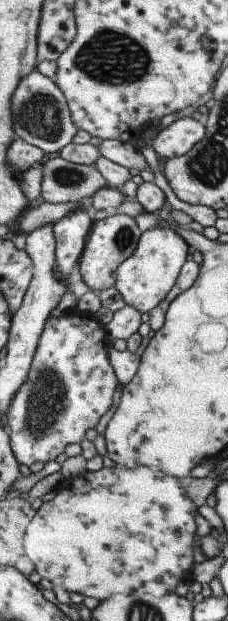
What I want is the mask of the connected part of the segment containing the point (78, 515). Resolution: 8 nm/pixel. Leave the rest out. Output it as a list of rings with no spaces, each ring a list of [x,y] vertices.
[[[104,467],[103,469],[93,473],[82,475],[73,475],[64,478],[61,482],[57,495],[53,500],[44,502],[42,506],[36,510],[35,516],[26,526],[24,536],[25,554],[29,560],[33,562],[36,571],[42,578],[47,578],[54,586],[63,587],[67,592],[79,592],[85,596],[97,598],[100,602],[114,596],[114,594],[131,594],[135,592],[143,592],[162,597],[164,594],[175,591],[179,581],[190,576],[193,560],[193,548],[195,548],[195,540],[193,536],[196,533],[195,511],[198,507],[185,495],[185,492],[179,485],[180,479],[165,474],[163,471],[152,469],[149,467]]]

